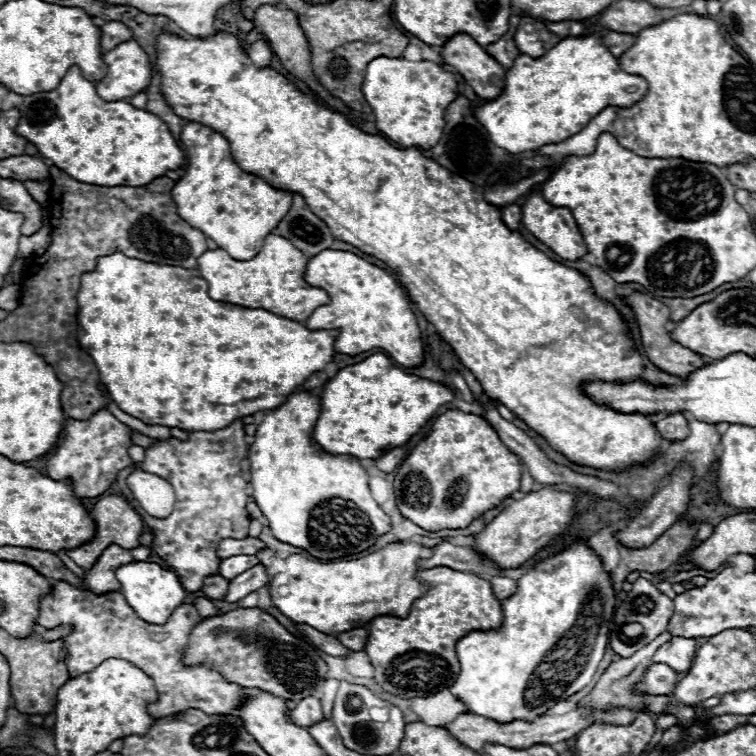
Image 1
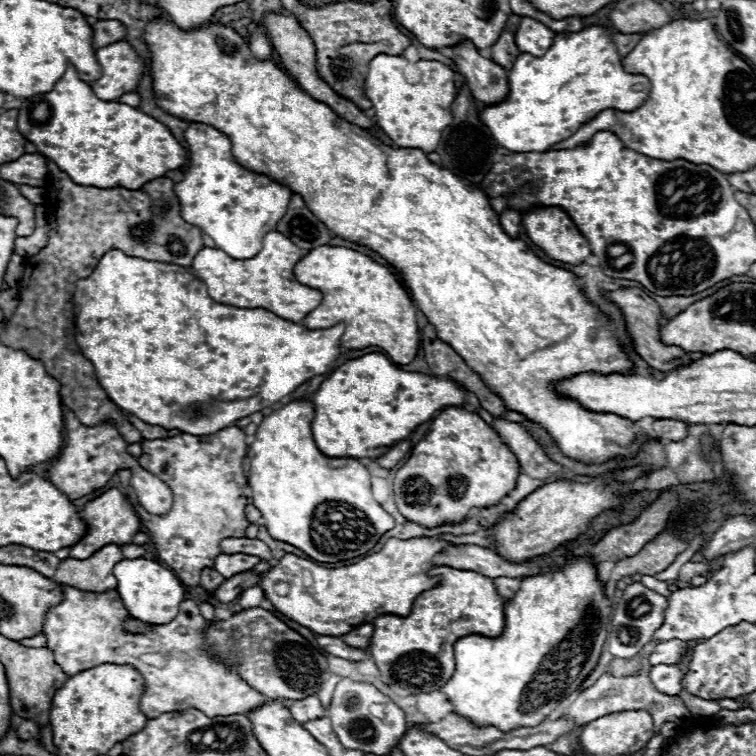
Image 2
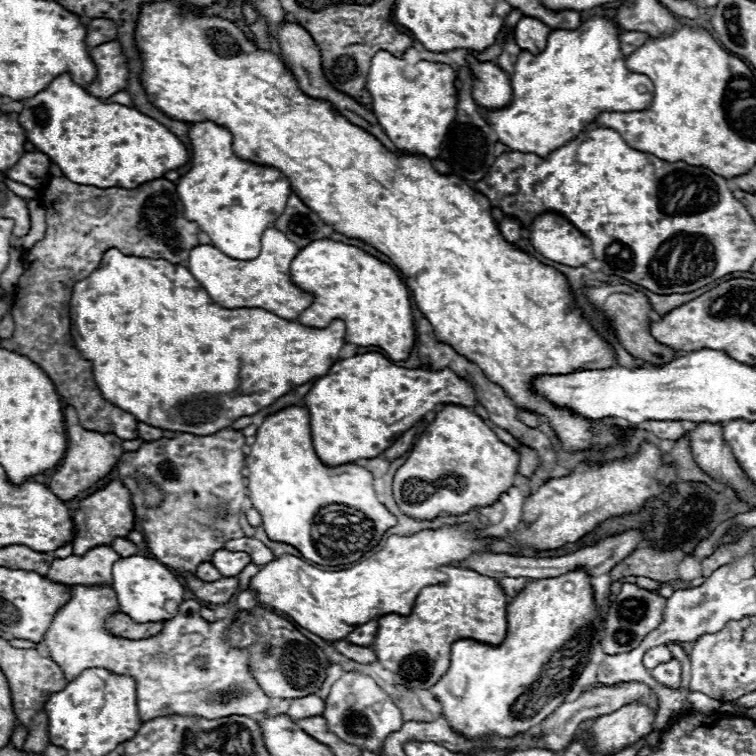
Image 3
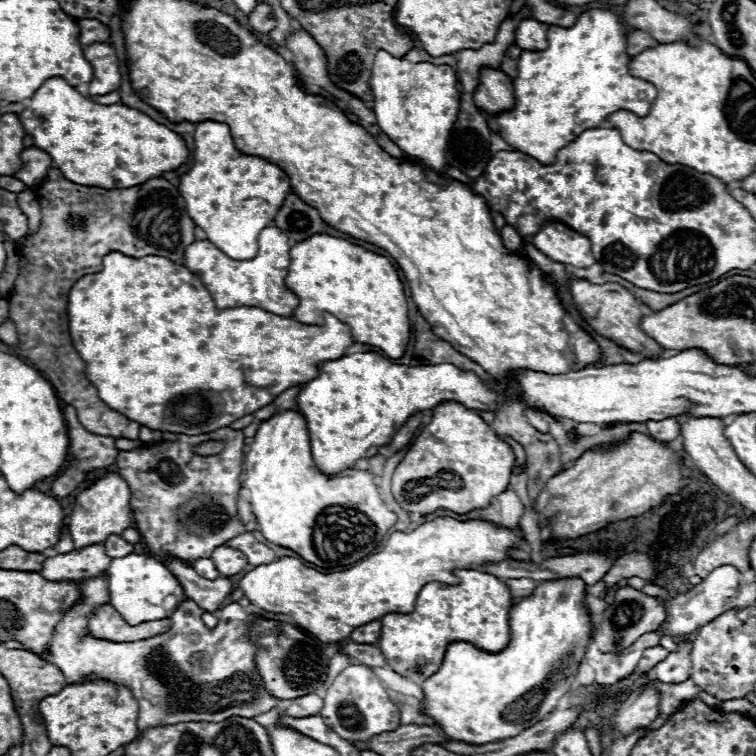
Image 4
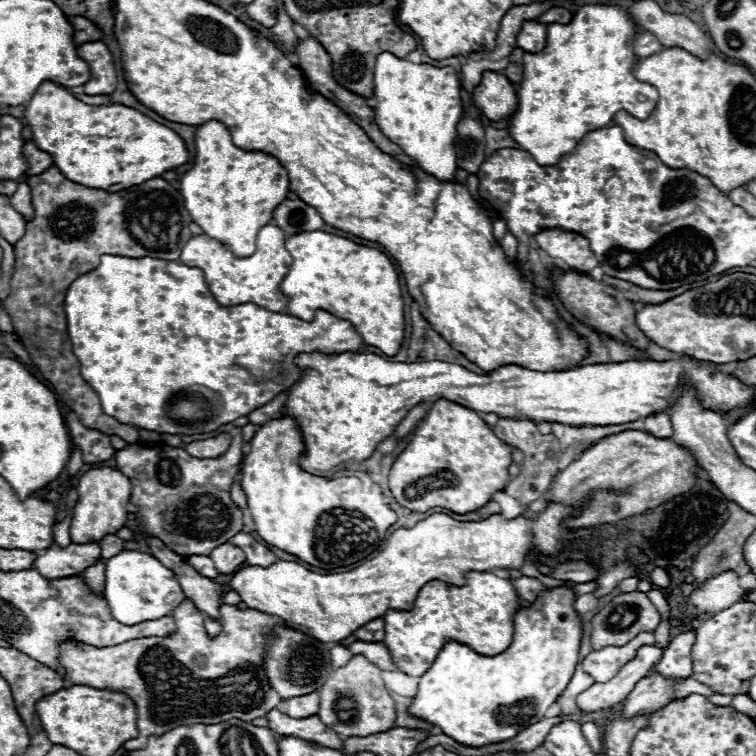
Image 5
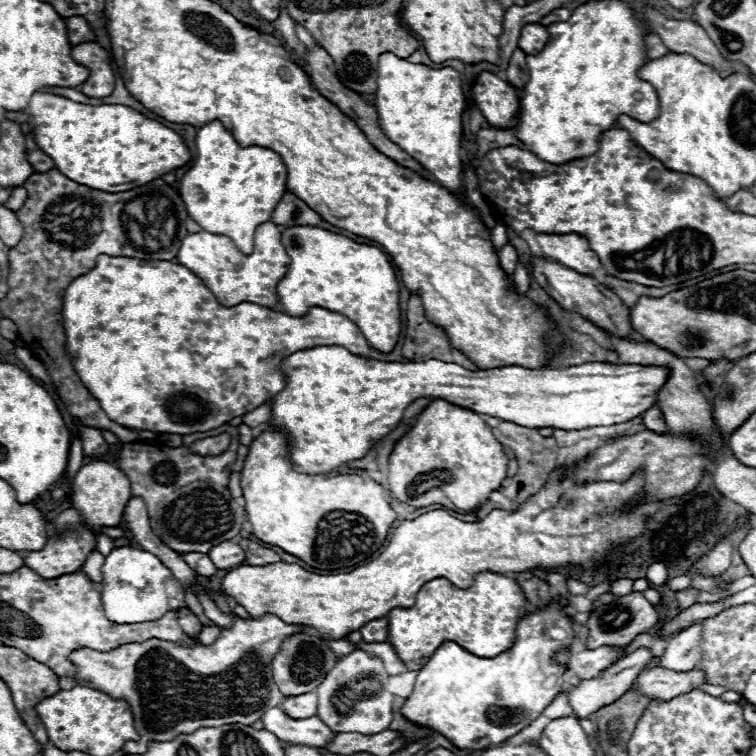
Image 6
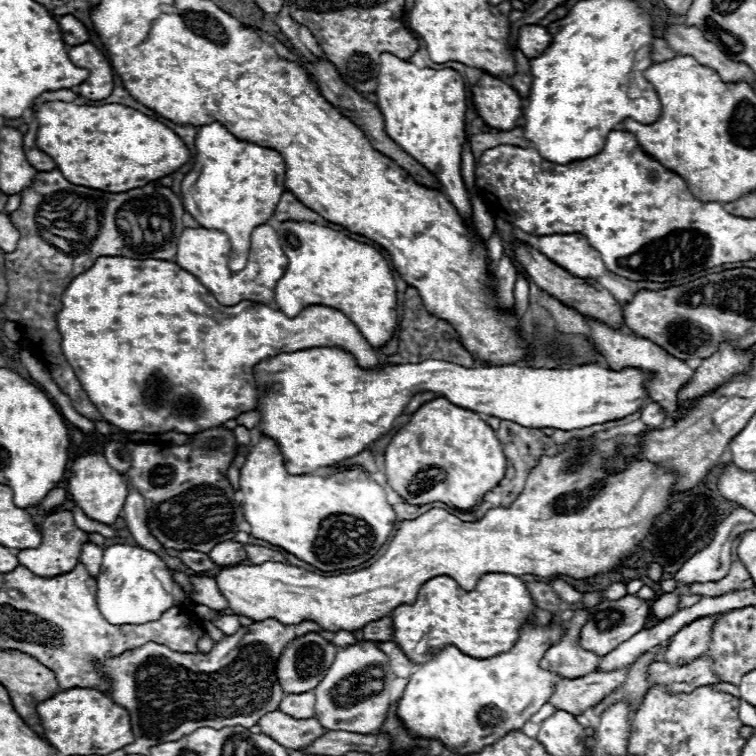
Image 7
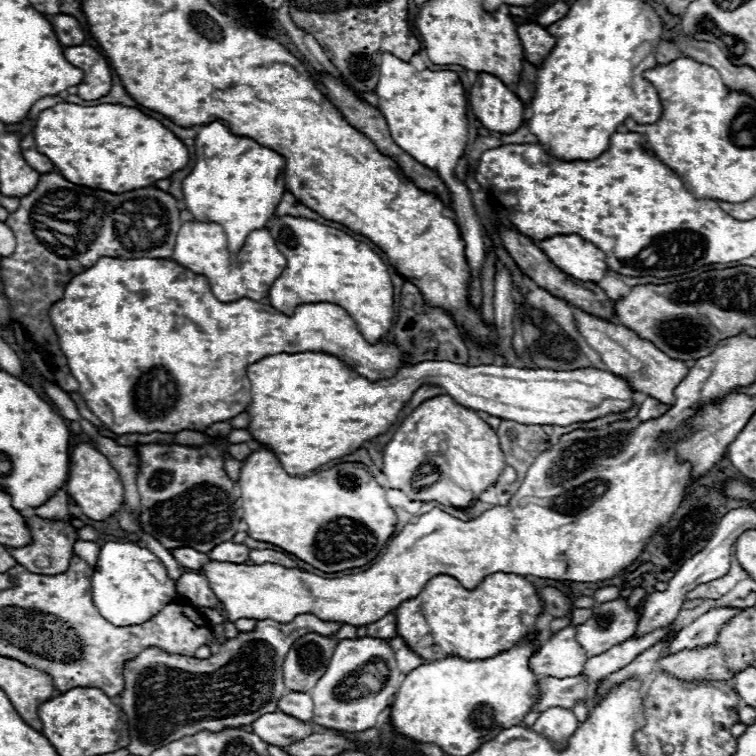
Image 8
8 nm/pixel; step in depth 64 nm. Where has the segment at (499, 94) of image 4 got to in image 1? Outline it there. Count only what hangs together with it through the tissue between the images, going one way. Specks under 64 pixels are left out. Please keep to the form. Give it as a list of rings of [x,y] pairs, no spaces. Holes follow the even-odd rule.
[[[454,34],[440,52],[444,64],[464,76],[474,92],[488,100],[496,98],[504,86],[506,70],[468,34]]]

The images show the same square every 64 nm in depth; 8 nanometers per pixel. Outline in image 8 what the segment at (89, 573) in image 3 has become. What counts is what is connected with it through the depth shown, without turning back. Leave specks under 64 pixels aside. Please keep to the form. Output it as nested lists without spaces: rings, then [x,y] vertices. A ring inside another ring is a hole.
[[[30,516],[26,520],[34,542],[24,548],[10,548],[10,554],[16,558],[16,562],[22,564],[26,570],[32,570],[34,574],[60,574],[68,570],[70,560],[74,556],[78,530],[68,520],[44,520],[40,516]]]

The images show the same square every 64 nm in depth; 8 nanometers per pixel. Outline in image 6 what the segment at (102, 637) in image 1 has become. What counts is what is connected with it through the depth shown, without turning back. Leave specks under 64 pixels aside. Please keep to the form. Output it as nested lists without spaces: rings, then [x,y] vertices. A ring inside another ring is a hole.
[[[94,550],[90,556],[88,556],[88,560],[86,560],[86,564],[82,566],[82,570],[84,570],[84,574],[92,580],[92,582],[100,582],[100,570],[102,570],[102,564],[104,564],[104,556],[98,552],[98,550]],[[188,608],[178,610],[178,622],[186,636],[194,638],[194,646],[180,646],[176,642],[164,642],[158,638],[150,638],[144,642],[130,642],[110,652],[98,652],[92,648],[74,650],[68,658],[78,668],[78,680],[84,684],[96,686],[96,690],[104,690],[106,694],[112,694],[114,698],[124,698],[132,710],[134,710],[134,724],[140,734],[140,740],[130,740],[122,746],[126,754],[144,754],[148,742],[162,742],[172,740],[180,732],[190,734],[192,730],[200,726],[222,726],[240,722],[250,726],[252,722],[260,720],[262,714],[280,702],[284,702],[284,694],[276,688],[272,680],[272,658],[278,652],[282,640],[290,634],[300,632],[298,626],[286,624],[274,614],[260,616],[260,618],[240,618],[236,614],[232,616],[232,626],[222,630],[222,634],[212,642],[210,646],[204,646],[198,642],[198,636],[202,632],[202,622],[196,614],[192,614]]]

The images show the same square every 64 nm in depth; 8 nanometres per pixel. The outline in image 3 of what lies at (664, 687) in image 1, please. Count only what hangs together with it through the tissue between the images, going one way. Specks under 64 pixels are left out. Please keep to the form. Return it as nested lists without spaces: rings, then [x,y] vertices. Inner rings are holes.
[[[672,658],[672,660],[666,662],[666,664],[660,664],[660,666],[652,668],[650,674],[652,674],[652,678],[654,678],[658,684],[662,684],[662,686],[666,686],[666,688],[674,688],[674,690],[680,688],[682,668],[680,668],[680,662],[678,662],[676,658]]]

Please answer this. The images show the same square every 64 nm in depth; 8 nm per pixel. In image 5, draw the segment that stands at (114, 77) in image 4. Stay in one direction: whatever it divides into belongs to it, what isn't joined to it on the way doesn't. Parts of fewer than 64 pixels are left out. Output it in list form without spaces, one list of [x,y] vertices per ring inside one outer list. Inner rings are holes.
[[[88,42],[78,46],[78,56],[88,62],[92,78],[84,84],[84,92],[88,96],[112,94],[116,90],[116,66],[114,56],[104,42]]]

